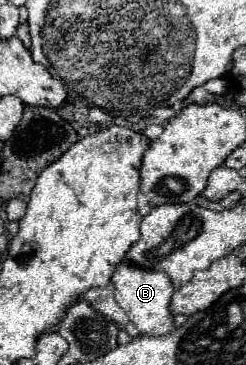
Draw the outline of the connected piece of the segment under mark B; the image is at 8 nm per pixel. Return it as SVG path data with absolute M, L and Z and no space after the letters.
M125 260L115 268L111 284L115 288L117 304L127 312L129 320L139 328L141 334L163 336L173 328L171 314L169 314L169 298L175 290L175 284L171 284L171 278L167 276L167 272L139 268L133 262Z

